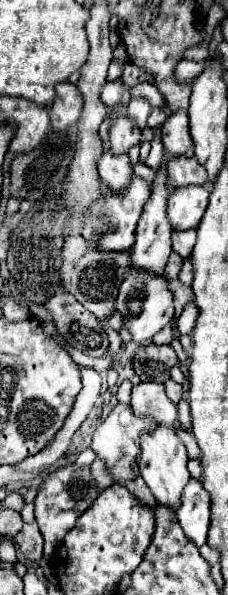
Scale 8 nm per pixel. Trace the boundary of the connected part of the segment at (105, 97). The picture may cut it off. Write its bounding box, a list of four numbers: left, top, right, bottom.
[101,80,131,108]

